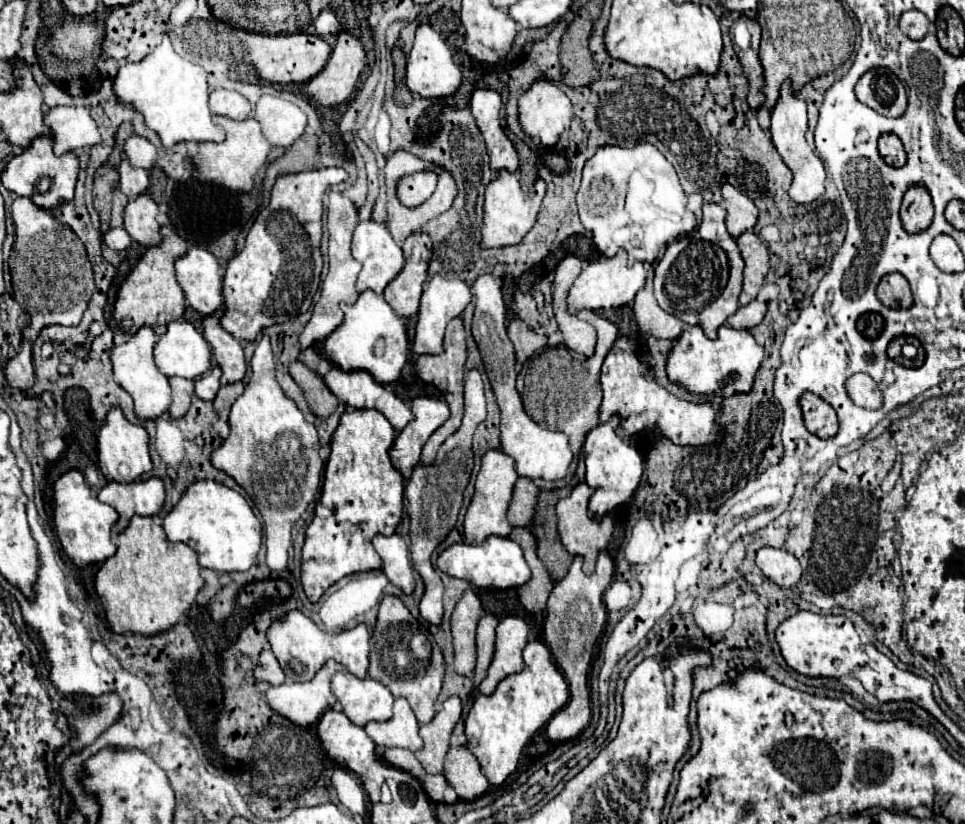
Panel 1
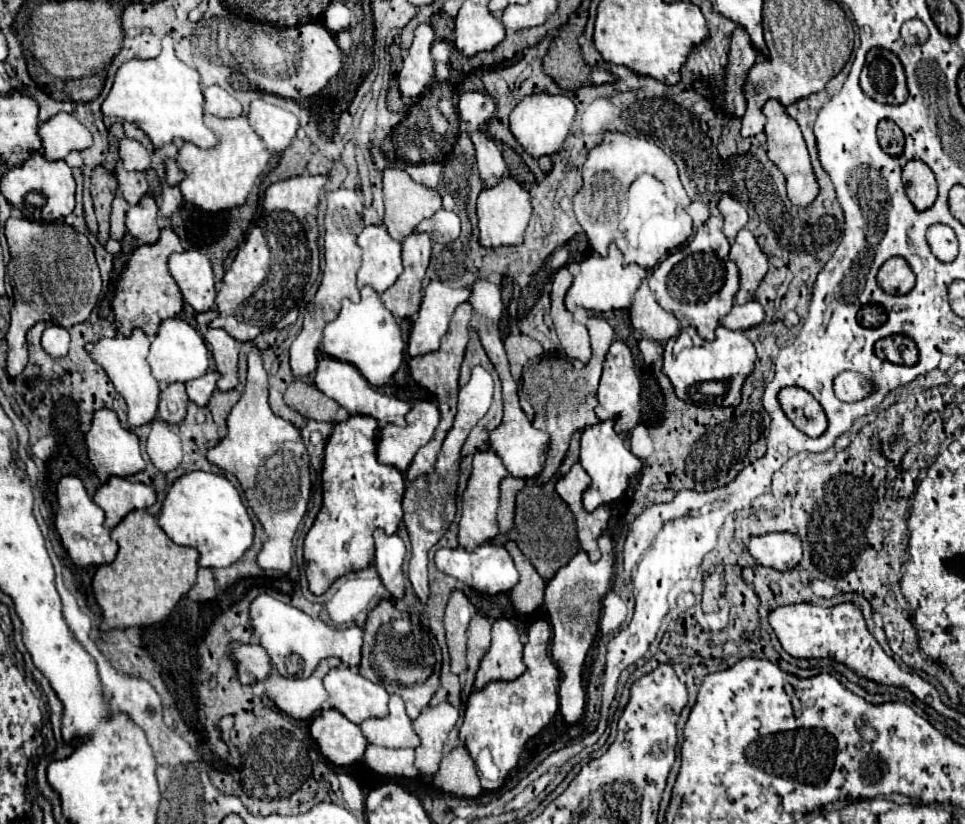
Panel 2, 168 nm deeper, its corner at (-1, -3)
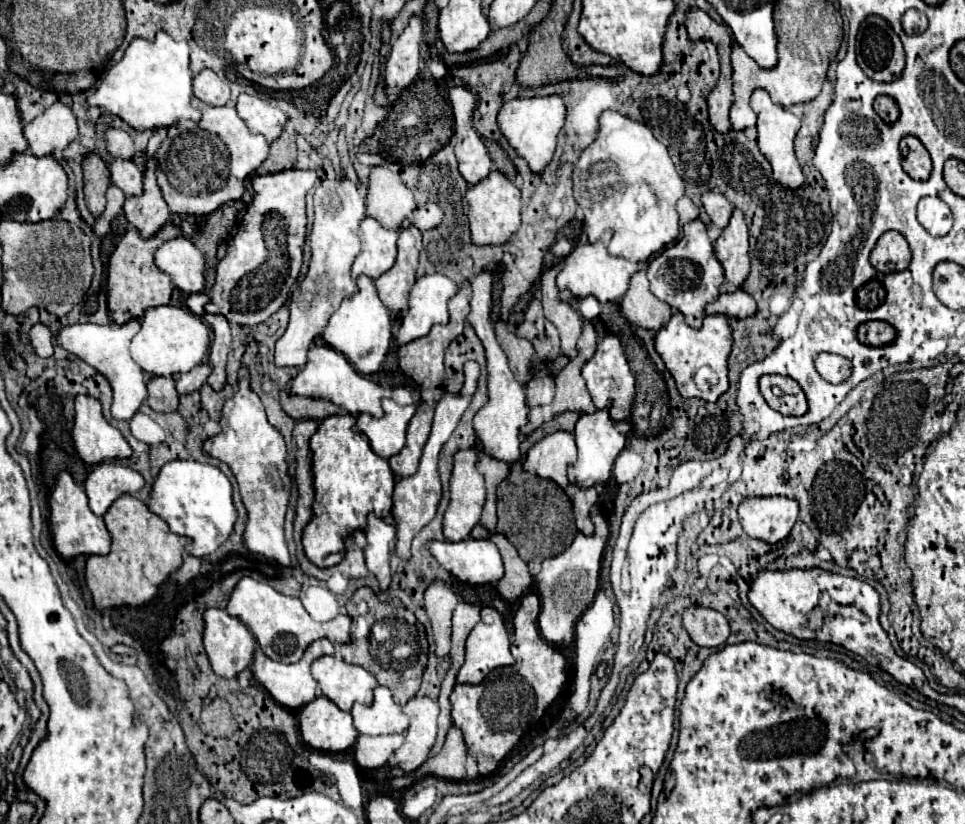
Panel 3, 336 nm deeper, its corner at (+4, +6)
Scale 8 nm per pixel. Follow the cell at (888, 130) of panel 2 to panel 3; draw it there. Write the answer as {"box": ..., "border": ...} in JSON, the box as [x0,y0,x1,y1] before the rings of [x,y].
{"box":[874,94,898,122],"border":[[[880,94],[876,100],[874,100],[874,110],[880,114],[880,118],[884,120],[884,122],[896,122],[898,120],[898,106],[896,106],[896,102],[892,100],[892,98],[888,98],[888,96],[884,96],[884,94]]]}

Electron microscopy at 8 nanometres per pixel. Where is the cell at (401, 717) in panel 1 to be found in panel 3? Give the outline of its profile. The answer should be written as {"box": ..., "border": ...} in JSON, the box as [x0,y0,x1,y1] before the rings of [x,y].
{"box":[350,686,408,734],"border":[[[376,686],[374,702],[370,706],[354,704],[350,710],[354,726],[360,734],[394,734],[408,728],[408,716],[392,700],[392,692],[386,686]]]}

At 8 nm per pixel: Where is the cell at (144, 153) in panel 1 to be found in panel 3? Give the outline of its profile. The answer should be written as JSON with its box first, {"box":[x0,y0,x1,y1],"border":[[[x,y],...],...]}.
{"box":[106,128,136,160],"border":[[[110,128],[106,132],[106,148],[114,158],[124,158],[124,160],[132,160],[136,152],[132,138],[124,130],[116,130],[116,128]]]}

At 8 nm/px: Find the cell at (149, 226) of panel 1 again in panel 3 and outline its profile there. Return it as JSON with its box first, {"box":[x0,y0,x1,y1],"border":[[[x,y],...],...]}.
{"box":[124,158,170,238],"border":[[[154,158],[146,164],[144,174],[144,194],[140,198],[132,196],[124,204],[124,214],[130,224],[140,230],[142,238],[152,238],[170,218],[170,210],[162,200],[160,188],[156,184],[156,164]]]}

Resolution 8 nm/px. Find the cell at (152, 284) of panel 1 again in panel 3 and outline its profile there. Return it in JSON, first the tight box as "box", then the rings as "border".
{"box":[108,222,180,324],"border":[[[170,222],[156,236],[148,240],[144,240],[134,226],[128,228],[128,232],[122,236],[122,240],[118,242],[108,262],[108,310],[112,320],[116,320],[118,324],[124,324],[132,318],[140,318],[146,308],[164,306],[170,302],[172,282],[170,282],[170,276],[164,274],[154,264],[154,252],[160,244],[176,236],[180,236],[180,228],[176,228]]]}

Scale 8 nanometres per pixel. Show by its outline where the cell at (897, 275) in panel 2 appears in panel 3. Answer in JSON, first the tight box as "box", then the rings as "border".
{"box":[870,230,910,274],"border":[[[896,230],[884,232],[870,252],[870,264],[882,274],[906,270],[910,258],[910,246],[906,238]]]}

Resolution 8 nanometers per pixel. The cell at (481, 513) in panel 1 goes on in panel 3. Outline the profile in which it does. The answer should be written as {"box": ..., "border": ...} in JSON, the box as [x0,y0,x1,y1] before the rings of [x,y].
{"box":[444,450,486,542],"border":[[[458,450],[454,454],[454,470],[452,470],[452,478],[450,478],[450,504],[446,508],[444,514],[444,536],[450,542],[460,542],[466,540],[470,530],[478,524],[480,514],[482,514],[482,506],[484,506],[484,498],[486,498],[486,488],[484,488],[484,478],[482,474],[476,470],[476,450]]]}

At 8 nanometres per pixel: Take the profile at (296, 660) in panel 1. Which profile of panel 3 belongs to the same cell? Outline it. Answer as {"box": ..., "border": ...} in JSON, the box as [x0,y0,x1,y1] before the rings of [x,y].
{"box":[226,578,350,664],"border":[[[242,578],[228,600],[226,612],[230,616],[238,616],[250,632],[256,636],[260,650],[270,656],[272,660],[280,660],[284,664],[298,662],[304,654],[304,650],[318,638],[328,638],[334,644],[344,644],[350,642],[350,618],[346,614],[336,616],[330,622],[316,622],[312,616],[304,610],[300,598],[294,596],[284,596],[276,592],[272,586],[262,584],[254,578]]]}

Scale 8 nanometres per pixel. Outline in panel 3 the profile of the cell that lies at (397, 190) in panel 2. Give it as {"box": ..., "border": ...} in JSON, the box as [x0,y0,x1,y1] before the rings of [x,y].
{"box":[366,166,416,230],"border":[[[376,166],[370,172],[366,214],[378,220],[388,230],[400,230],[402,220],[416,208],[414,194],[408,190],[400,176],[384,166]]]}

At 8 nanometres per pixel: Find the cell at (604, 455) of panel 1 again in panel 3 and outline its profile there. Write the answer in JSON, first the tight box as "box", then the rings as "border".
{"box":[572,408,626,488],"border":[[[608,408],[596,410],[592,414],[582,414],[580,420],[576,422],[574,436],[576,436],[576,446],[578,446],[578,460],[576,460],[576,464],[572,464],[572,480],[580,488],[592,488],[594,484],[606,482],[612,474],[616,456],[626,446],[626,436],[614,428]]]}

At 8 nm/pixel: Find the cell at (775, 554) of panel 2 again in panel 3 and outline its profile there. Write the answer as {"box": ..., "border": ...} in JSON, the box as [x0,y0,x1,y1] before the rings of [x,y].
{"box":[738,496,798,544],"border":[[[752,496],[742,500],[738,516],[750,538],[776,544],[790,534],[798,518],[798,502],[786,496]]]}

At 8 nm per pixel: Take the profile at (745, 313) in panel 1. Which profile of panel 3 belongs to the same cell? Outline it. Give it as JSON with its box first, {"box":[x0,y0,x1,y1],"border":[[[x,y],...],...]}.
{"box":[706,290,756,318],"border":[[[744,290],[732,294],[720,294],[716,302],[706,306],[706,314],[724,314],[728,318],[746,318],[756,312],[756,302]]]}

